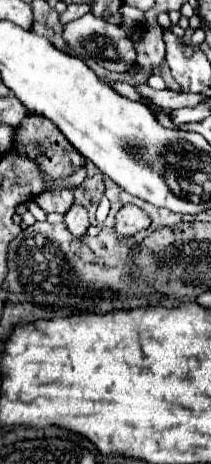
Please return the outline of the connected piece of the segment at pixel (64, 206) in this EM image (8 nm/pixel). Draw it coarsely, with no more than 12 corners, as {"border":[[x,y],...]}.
{"border":[[44,191],[34,201],[46,213],[66,213],[72,191]]}

